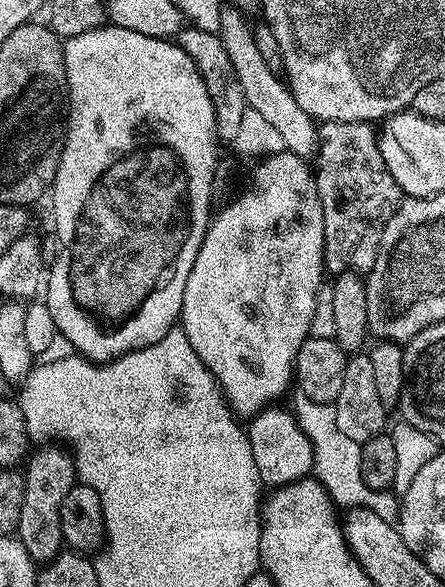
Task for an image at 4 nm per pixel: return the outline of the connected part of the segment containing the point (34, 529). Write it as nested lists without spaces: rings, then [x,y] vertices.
[[[42,446],[42,448],[37,452],[37,450],[31,451],[29,453],[28,459],[24,464],[24,475],[26,481],[24,482],[24,506],[20,509],[20,522],[18,523],[17,537],[20,542],[24,542],[24,550],[28,550],[28,554],[36,562],[49,562],[58,555],[59,552],[63,551],[64,541],[62,539],[62,527],[60,526],[60,506],[64,502],[64,494],[68,494],[68,490],[72,490],[76,483],[76,469],[74,467],[74,458],[70,455],[69,451],[62,446]]]

